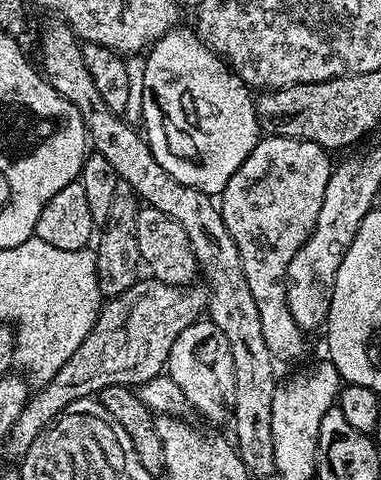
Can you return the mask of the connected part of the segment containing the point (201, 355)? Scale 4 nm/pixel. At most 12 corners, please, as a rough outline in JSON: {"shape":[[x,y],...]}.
{"shape":[[194,322],[166,373],[211,422],[235,409],[233,352],[221,328]]}

